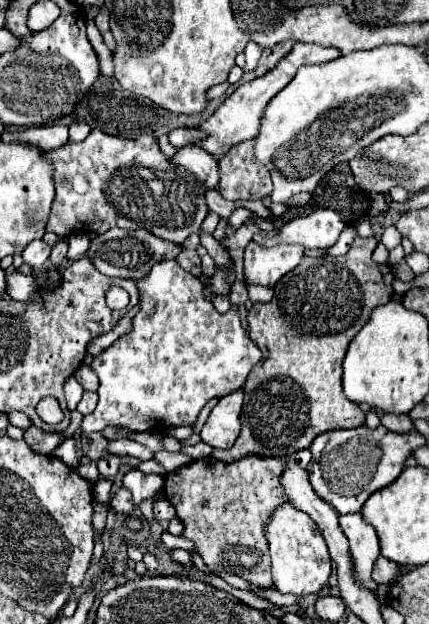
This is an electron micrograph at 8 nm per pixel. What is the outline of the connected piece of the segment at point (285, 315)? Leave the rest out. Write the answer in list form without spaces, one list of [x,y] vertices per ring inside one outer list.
[[[356,237],[350,251],[340,257],[306,257],[298,267],[288,271],[274,287],[270,303],[254,303],[248,309],[248,327],[256,327],[260,339],[266,345],[266,359],[258,363],[244,383],[244,405],[242,405],[242,433],[232,449],[214,449],[212,457],[224,463],[234,463],[246,455],[260,457],[290,457],[300,449],[308,449],[312,441],[332,429],[354,429],[364,425],[362,409],[346,399],[342,388],[342,359],[348,343],[370,319],[374,307],[384,305],[392,299],[394,273],[388,265],[376,265],[372,251],[376,239]]]

